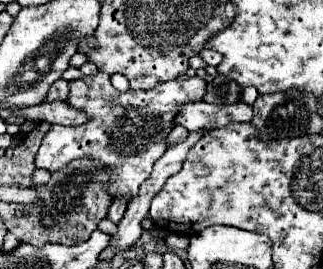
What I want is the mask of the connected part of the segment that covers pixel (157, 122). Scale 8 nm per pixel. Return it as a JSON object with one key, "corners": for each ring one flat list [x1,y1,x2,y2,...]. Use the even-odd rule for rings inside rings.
{"corners":[[97,73,81,77,69,83,71,95,67,103,75,109,81,109,89,115,87,125,79,127,61,127,51,125,51,131,45,135,41,149,37,153,35,165,39,169,57,171,73,159,89,157,111,169,111,181,105,185,113,199,127,197,133,199,139,191,139,185,149,177,151,165,165,153,167,135,173,129,173,119,179,105,185,101,199,101,205,95,205,81,195,77,173,79,159,83,149,91,117,91,111,85,107,73]]}

